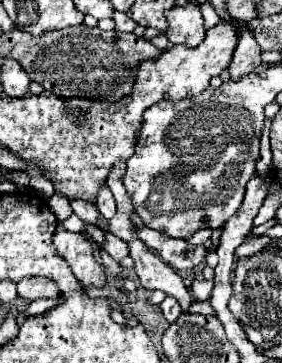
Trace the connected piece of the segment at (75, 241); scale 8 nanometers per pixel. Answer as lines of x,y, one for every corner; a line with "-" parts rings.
56,230
54,246
58,254
68,262
76,280
82,286
90,286
90,284
104,286
106,284
104,268
96,262
92,254
92,244
82,234
74,234
68,230

